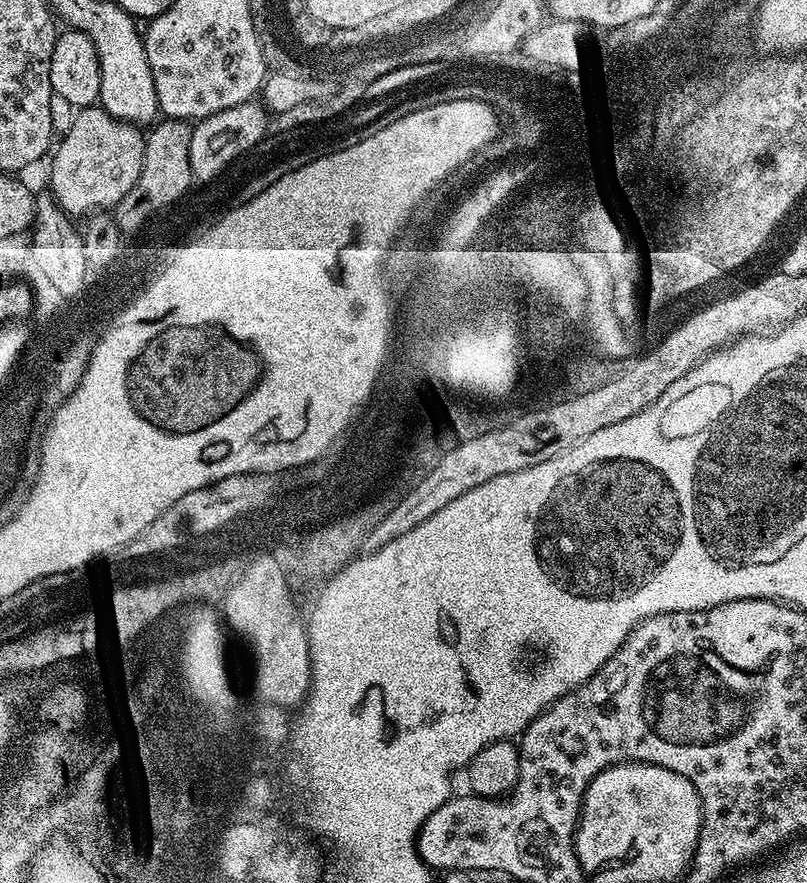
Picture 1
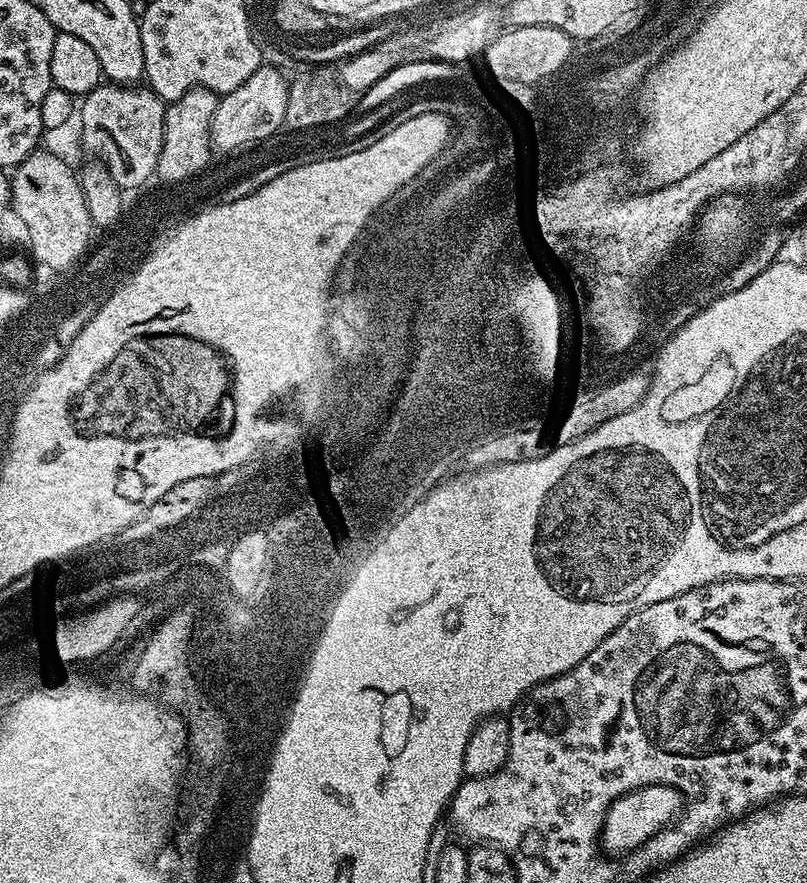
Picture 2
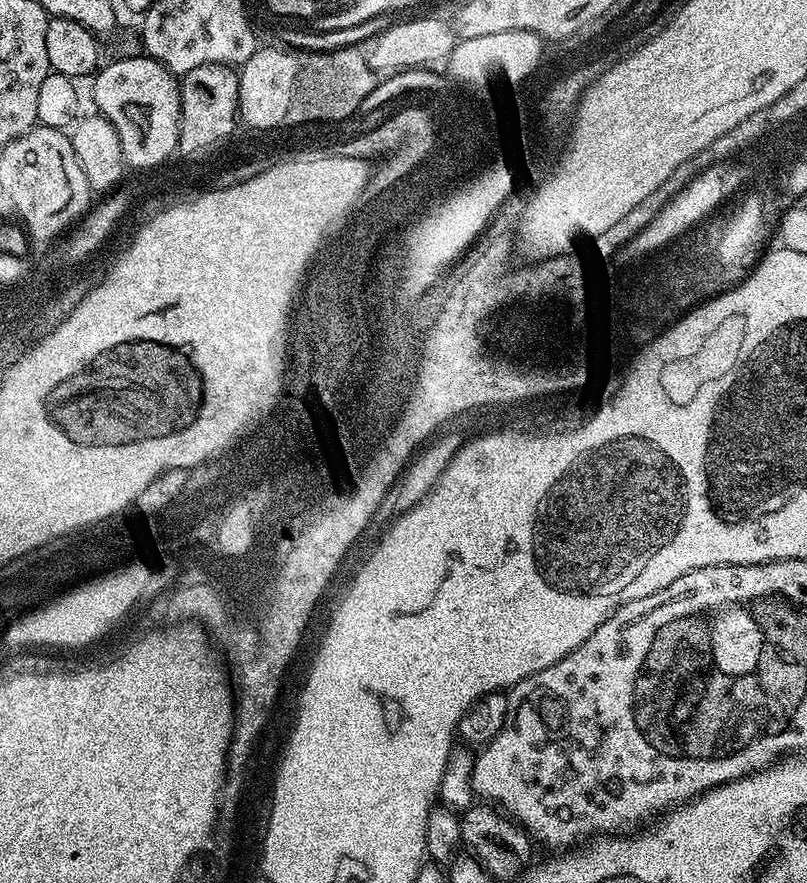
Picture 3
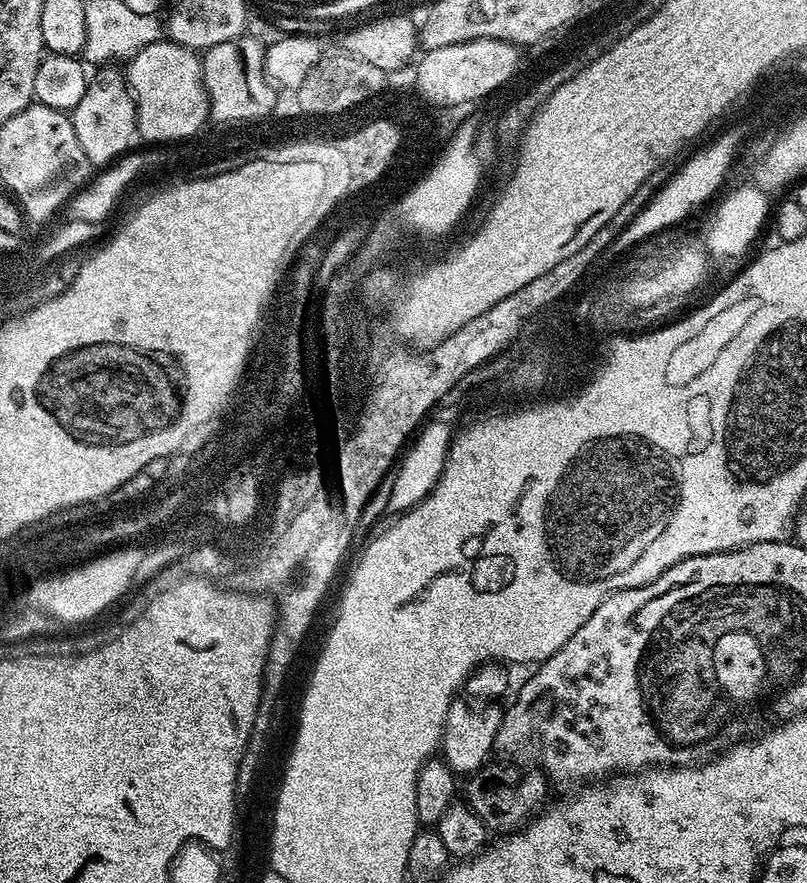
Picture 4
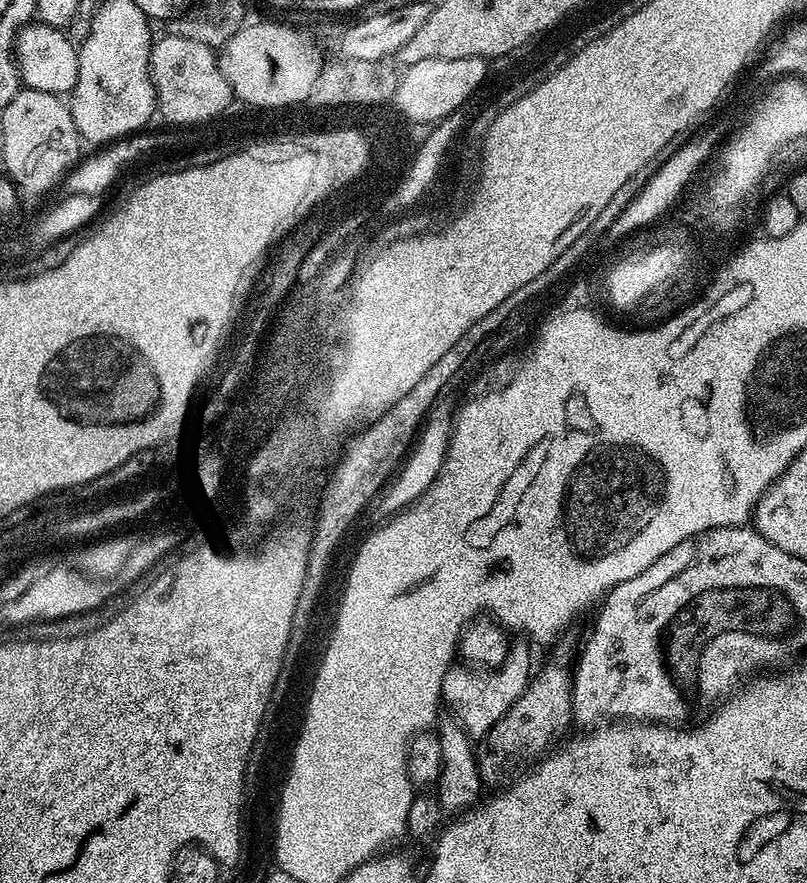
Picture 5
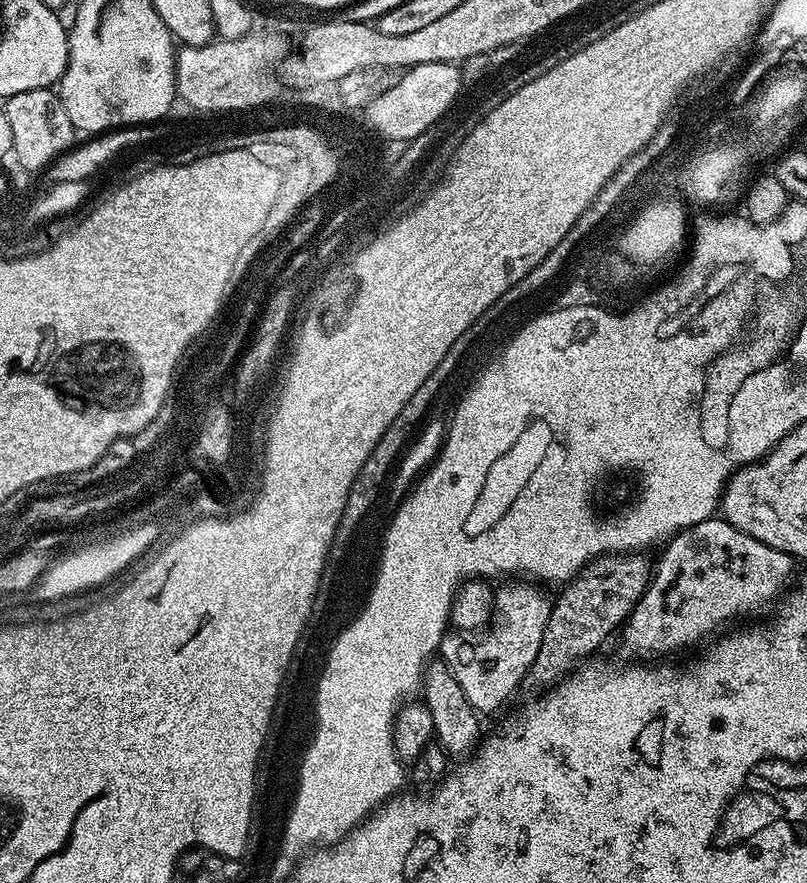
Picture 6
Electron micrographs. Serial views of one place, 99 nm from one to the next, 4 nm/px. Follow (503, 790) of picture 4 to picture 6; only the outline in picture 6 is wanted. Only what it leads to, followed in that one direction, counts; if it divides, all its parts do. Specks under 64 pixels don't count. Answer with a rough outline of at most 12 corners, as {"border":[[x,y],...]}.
{"border":[[599,556],[559,589],[525,689],[559,685],[619,629],[653,565]]}

